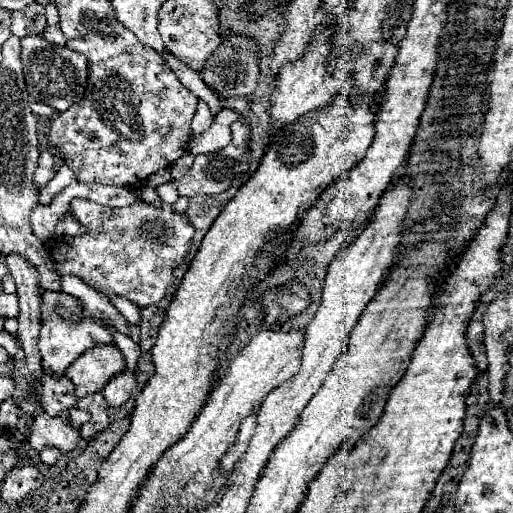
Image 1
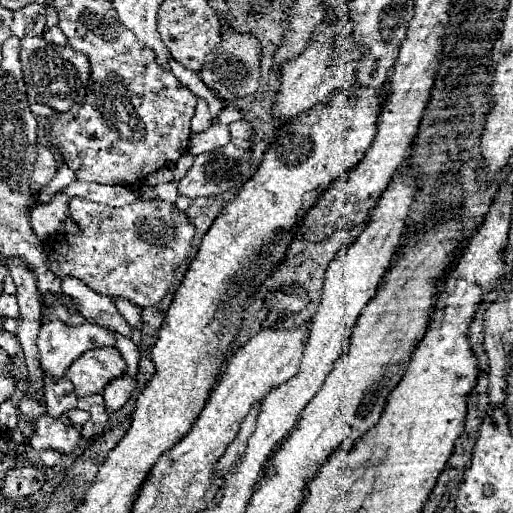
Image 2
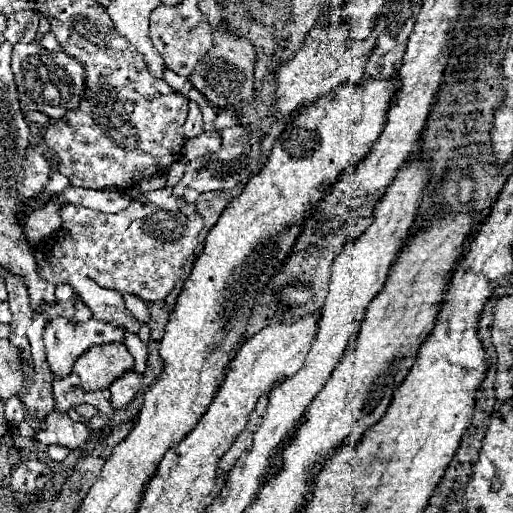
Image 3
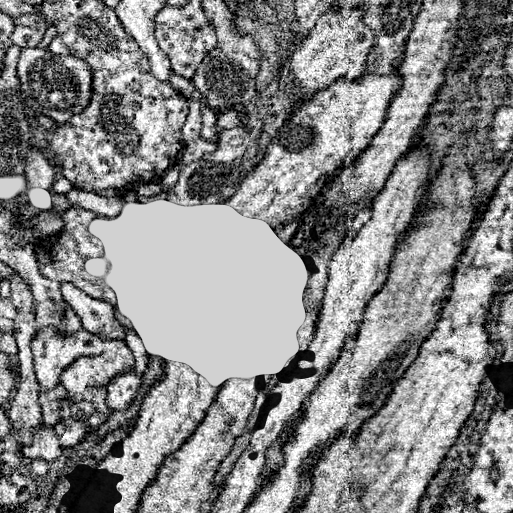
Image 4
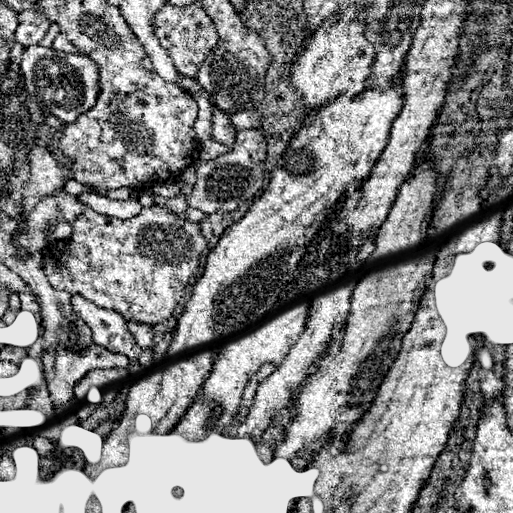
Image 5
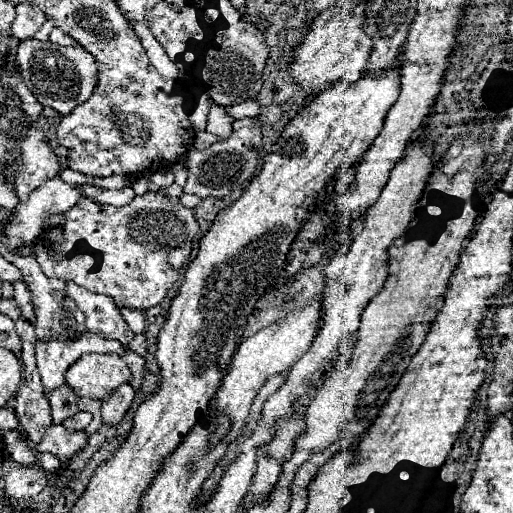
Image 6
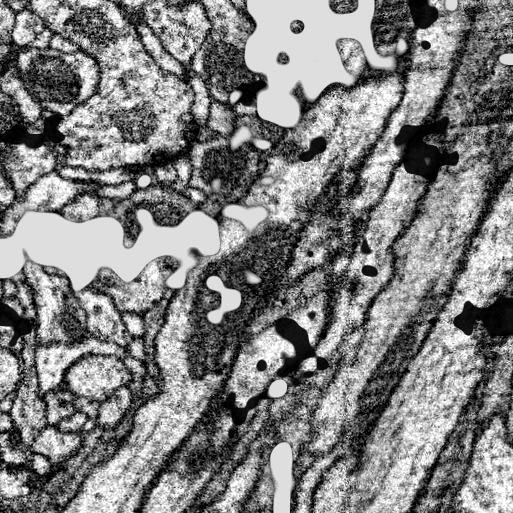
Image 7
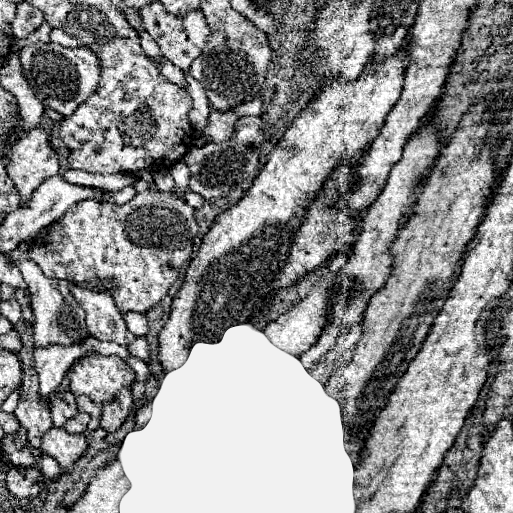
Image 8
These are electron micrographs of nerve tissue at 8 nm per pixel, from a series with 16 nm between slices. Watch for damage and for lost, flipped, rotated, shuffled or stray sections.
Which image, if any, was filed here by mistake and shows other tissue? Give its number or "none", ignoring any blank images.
none

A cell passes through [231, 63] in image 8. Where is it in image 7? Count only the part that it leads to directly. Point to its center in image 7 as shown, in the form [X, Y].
[231, 65]

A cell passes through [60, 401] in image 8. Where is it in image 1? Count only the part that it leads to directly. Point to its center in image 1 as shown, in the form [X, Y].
[58, 395]

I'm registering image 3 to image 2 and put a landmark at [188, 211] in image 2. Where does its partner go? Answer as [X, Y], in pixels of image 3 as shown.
[195, 205]

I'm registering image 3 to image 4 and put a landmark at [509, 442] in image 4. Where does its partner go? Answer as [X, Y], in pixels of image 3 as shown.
[510, 452]

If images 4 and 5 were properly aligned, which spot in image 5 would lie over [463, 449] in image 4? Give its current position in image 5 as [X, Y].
[454, 457]

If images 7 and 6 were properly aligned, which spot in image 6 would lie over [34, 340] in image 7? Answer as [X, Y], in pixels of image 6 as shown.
[32, 340]

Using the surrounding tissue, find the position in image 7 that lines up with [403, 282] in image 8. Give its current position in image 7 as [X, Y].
[407, 280]

